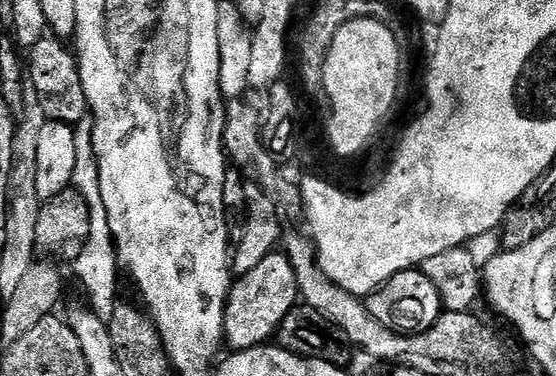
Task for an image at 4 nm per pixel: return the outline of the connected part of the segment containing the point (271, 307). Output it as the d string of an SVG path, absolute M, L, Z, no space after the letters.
M275 252L260 260L252 272L241 275L230 287L224 312L225 345L237 352L269 343L277 335L284 316L288 316L299 298L296 272L289 256L284 252Z

